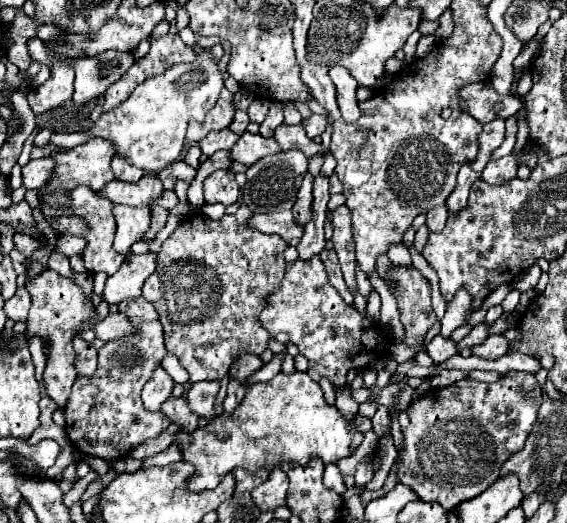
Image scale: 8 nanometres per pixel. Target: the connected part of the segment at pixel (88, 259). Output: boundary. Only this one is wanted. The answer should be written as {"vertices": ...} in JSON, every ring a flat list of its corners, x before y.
{"vertices":[[76,186,72,192,70,192,72,200,68,206,64,208,56,208,56,206,50,206,44,198,40,200,40,210,46,218,60,218,60,216,80,216,90,232,86,232,82,238,86,240,86,248,80,252,82,260,84,260,84,266,90,274,96,274,96,272,106,272,108,276,112,276,120,264,124,262,124,254,118,254,116,250,112,250,112,242,114,242,114,234,116,234,116,224,114,224,114,216,112,216,112,204,110,200,106,198,98,198,98,194,86,186]]}

